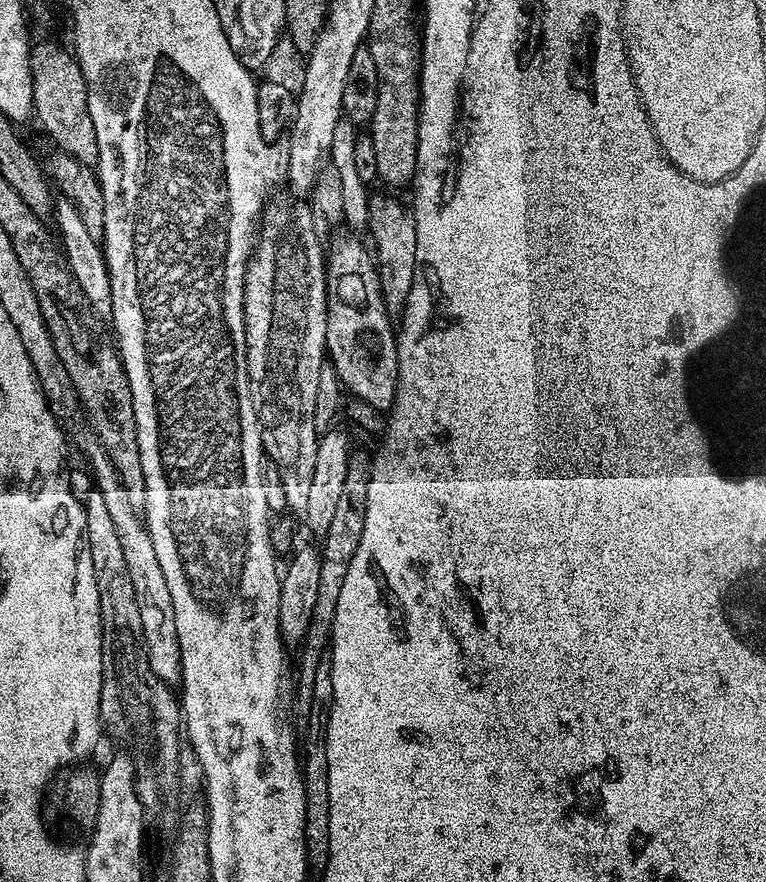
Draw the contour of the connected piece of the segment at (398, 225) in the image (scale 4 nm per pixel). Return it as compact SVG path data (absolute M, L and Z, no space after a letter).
M373 195L369 204L368 232L374 240L374 259L387 312L392 318L399 317L418 275L417 230L412 213L405 205L403 207L390 198Z

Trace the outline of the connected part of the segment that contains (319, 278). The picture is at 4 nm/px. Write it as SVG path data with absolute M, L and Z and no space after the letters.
M272 204L267 205L258 228L258 239L252 250L252 258L248 262L248 272L244 276L244 325L246 326L246 358L248 359L248 377L252 383L252 401L256 407L256 417L260 423L260 437L264 443L265 457L278 470L278 478L282 478L282 491L286 494L287 511L293 517L303 518L306 506L309 505L309 491L312 489L314 464L317 461L318 433L314 426L314 398L318 398L318 374L326 362L327 346L327 310L328 310L328 279L325 276L326 250L320 246L322 237L316 233L312 221L312 209L304 204Z

